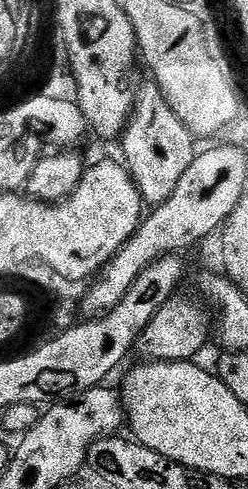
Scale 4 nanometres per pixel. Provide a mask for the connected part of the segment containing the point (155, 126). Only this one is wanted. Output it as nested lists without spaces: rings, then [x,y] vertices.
[[[148,83],[141,93],[139,90],[132,115],[124,127],[123,141],[123,164],[138,187],[141,202],[148,207],[158,206],[174,195],[178,179],[186,175],[186,167],[190,167],[198,152],[197,146],[192,146],[192,132],[178,119],[178,115],[174,115],[174,111],[170,111],[162,91],[154,83]]]

